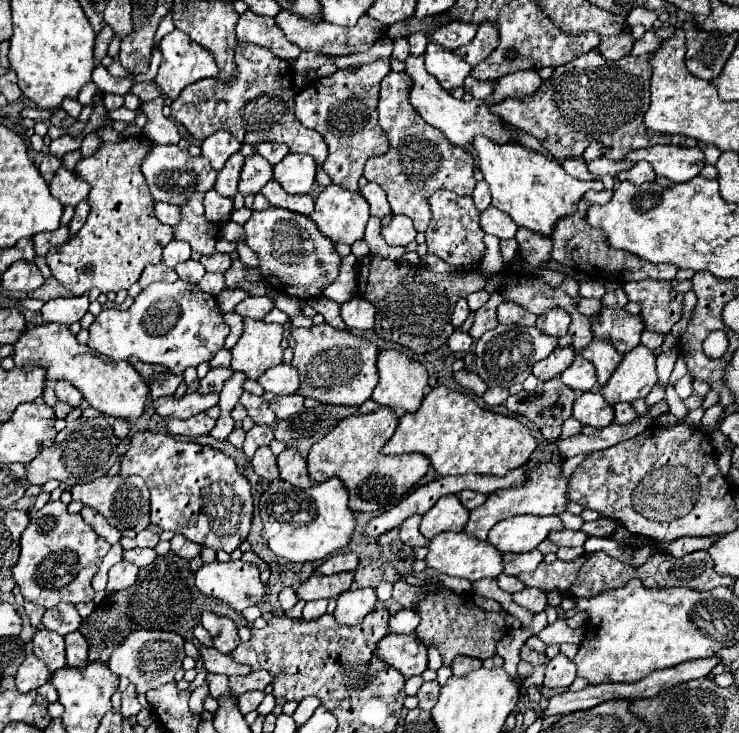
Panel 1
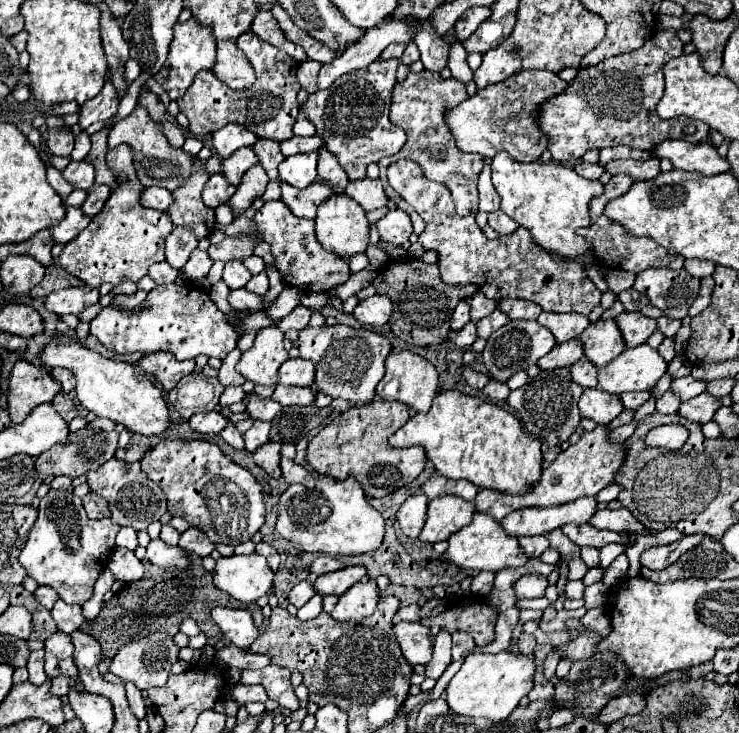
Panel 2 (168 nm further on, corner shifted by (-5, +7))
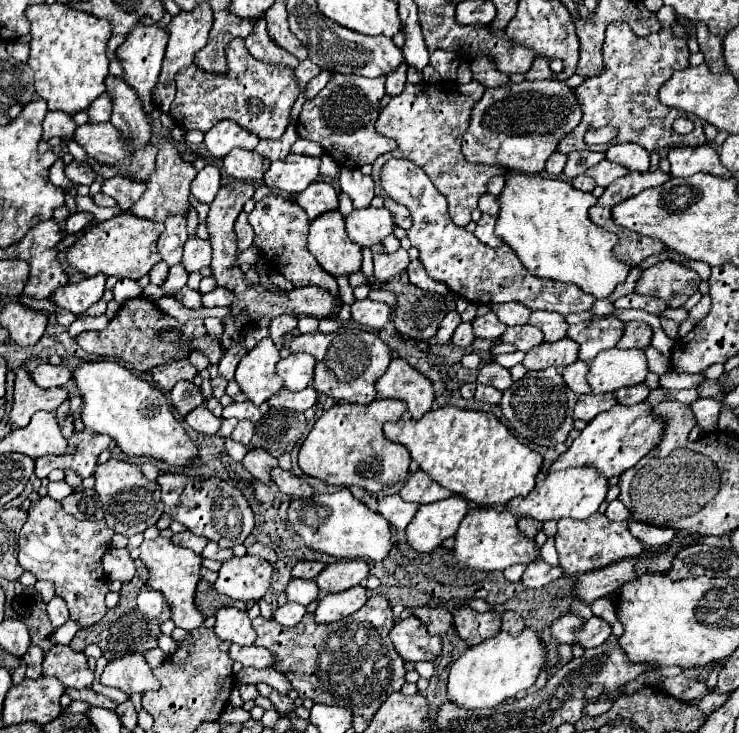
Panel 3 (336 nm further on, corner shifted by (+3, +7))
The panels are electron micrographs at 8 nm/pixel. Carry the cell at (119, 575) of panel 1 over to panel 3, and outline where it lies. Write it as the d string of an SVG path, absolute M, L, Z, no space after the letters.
M109 548L103 556L103 570L109 580L129 582L135 576L135 562L127 548Z

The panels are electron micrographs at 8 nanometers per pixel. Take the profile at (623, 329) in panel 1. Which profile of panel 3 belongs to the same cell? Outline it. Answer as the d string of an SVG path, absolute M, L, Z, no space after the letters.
M627 322L625 332L621 340L617 342L617 348L639 348L645 350L651 344L653 330L645 322Z

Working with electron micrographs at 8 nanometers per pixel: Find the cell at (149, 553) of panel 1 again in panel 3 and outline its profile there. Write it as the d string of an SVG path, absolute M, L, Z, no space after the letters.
M161 536L155 540L145 540L139 550L141 550L141 560L149 570L149 586L153 590L159 590L169 602L171 620L175 622L175 626L183 630L199 628L205 622L205 616L195 606L195 590L197 590L197 582L201 580L199 570L203 558L187 548L175 546L169 538L161 538Z

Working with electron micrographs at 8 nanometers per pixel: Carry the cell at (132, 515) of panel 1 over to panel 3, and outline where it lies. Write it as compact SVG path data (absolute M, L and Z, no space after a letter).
M109 460L99 464L95 470L95 490L105 510L105 522L109 528L123 536L133 536L137 532L145 532L149 526L155 526L163 514L163 504L159 498L159 486L147 480L137 464L123 460Z

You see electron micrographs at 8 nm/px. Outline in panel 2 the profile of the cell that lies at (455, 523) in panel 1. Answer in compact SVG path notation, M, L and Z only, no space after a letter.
M437 496L437 500L429 502L427 520L423 532L419 534L419 540L429 544L447 540L453 532L471 522L473 512L475 512L473 502L461 500L459 496Z

